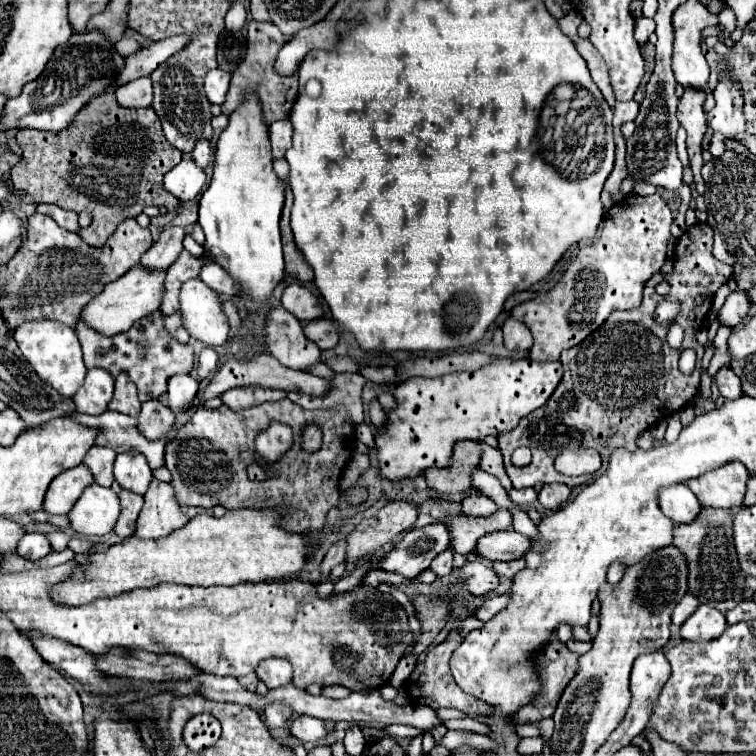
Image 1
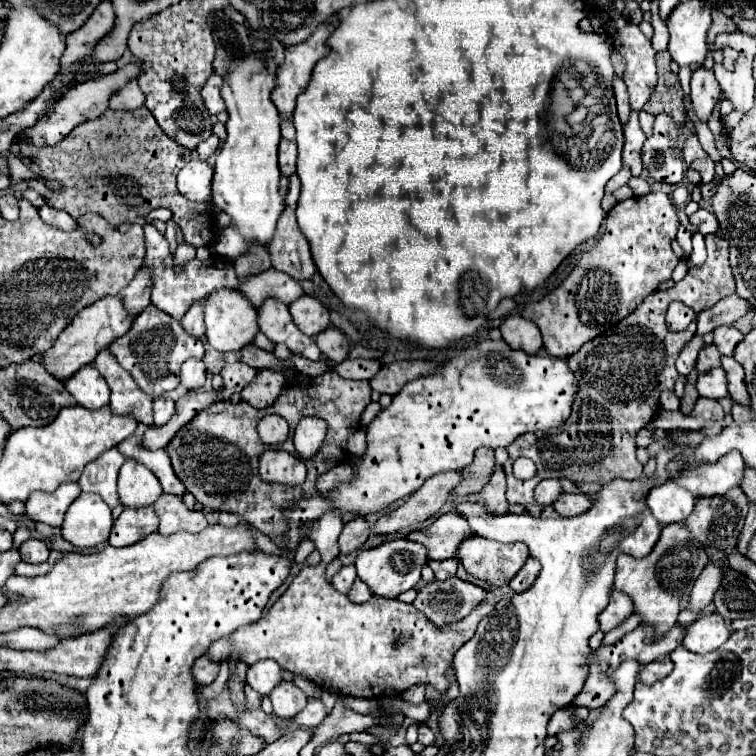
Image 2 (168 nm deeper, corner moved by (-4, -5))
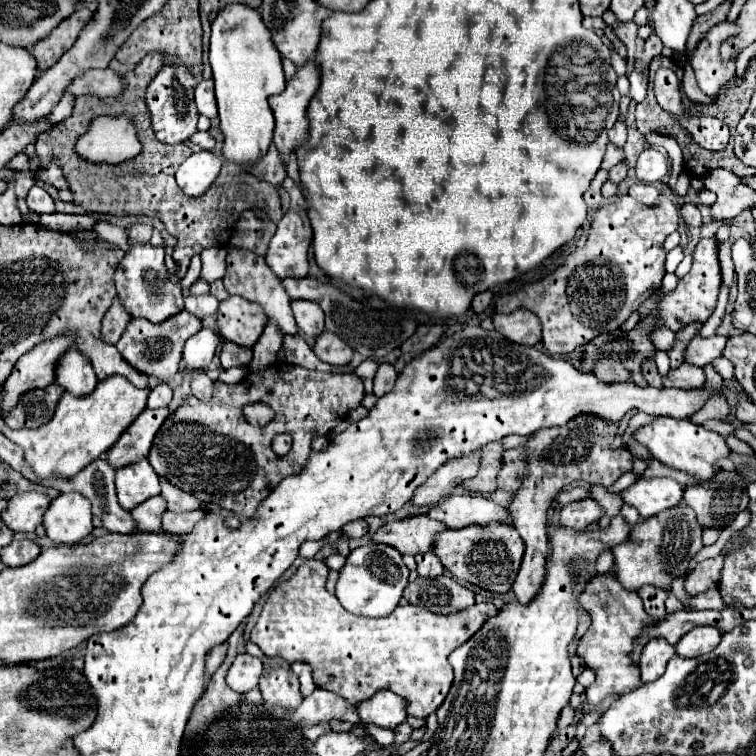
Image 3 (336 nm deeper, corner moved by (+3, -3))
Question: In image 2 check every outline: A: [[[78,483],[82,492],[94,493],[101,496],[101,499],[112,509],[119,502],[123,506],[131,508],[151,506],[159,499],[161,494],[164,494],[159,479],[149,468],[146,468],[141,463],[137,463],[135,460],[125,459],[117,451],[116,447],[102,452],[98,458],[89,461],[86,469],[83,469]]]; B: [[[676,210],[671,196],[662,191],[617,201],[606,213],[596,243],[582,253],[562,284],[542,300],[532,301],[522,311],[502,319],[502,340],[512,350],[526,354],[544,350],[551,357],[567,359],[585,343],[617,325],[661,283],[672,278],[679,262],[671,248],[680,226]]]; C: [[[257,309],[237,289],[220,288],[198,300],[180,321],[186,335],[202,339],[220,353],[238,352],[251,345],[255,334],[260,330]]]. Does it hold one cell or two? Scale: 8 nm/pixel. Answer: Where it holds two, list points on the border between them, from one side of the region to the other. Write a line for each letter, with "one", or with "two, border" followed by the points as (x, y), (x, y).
A: two, border (125, 459), (117, 475), (117, 496), (120, 501)
B: two, border (518, 312), (532, 321), (539, 330), (542, 341), (541, 347), (543, 349)
C: two, border (204, 299), (202, 306), (205, 326), (203, 339)

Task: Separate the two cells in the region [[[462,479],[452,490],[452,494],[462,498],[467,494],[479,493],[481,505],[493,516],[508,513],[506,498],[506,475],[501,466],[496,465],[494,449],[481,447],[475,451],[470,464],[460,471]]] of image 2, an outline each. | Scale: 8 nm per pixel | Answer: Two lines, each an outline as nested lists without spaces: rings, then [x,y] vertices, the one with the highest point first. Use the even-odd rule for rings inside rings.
[[[481,447],[475,451],[470,464],[460,471],[462,479],[452,490],[452,494],[462,498],[467,494],[478,493],[487,484],[489,477],[496,470],[494,449]]]
[[[497,466],[489,477],[487,484],[481,489],[479,496],[481,505],[493,516],[508,513],[506,498],[506,475],[501,466]]]

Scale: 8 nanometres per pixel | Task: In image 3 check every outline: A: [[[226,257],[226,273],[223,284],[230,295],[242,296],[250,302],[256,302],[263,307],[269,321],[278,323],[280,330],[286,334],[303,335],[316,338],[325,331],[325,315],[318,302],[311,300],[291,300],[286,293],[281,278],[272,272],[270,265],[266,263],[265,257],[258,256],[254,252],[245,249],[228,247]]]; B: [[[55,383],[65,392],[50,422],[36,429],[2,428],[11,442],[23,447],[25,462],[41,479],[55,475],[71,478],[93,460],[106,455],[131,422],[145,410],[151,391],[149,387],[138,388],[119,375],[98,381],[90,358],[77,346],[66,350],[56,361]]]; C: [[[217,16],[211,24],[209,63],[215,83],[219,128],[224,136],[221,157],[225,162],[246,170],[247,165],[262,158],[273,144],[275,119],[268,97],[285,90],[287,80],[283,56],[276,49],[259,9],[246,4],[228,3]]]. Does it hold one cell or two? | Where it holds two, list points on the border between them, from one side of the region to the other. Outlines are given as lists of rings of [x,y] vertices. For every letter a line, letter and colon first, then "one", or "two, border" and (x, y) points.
A: two, border (291, 300), (290, 309), (300, 333)
B: two, border (98, 381), (93, 389), (85, 395), (74, 395), (65, 391)
C: one

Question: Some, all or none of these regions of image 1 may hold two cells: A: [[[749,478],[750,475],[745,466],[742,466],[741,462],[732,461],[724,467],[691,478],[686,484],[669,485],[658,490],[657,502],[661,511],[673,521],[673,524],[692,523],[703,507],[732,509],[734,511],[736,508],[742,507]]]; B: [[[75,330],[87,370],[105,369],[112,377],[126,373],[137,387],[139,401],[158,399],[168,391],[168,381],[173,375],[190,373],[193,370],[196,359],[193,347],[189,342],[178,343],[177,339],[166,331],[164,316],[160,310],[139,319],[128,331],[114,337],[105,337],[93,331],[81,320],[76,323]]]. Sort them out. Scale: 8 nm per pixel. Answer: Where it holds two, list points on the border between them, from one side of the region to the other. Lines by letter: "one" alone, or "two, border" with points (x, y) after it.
A: two, border (686, 483), (686, 486), (702, 507)
B: one

